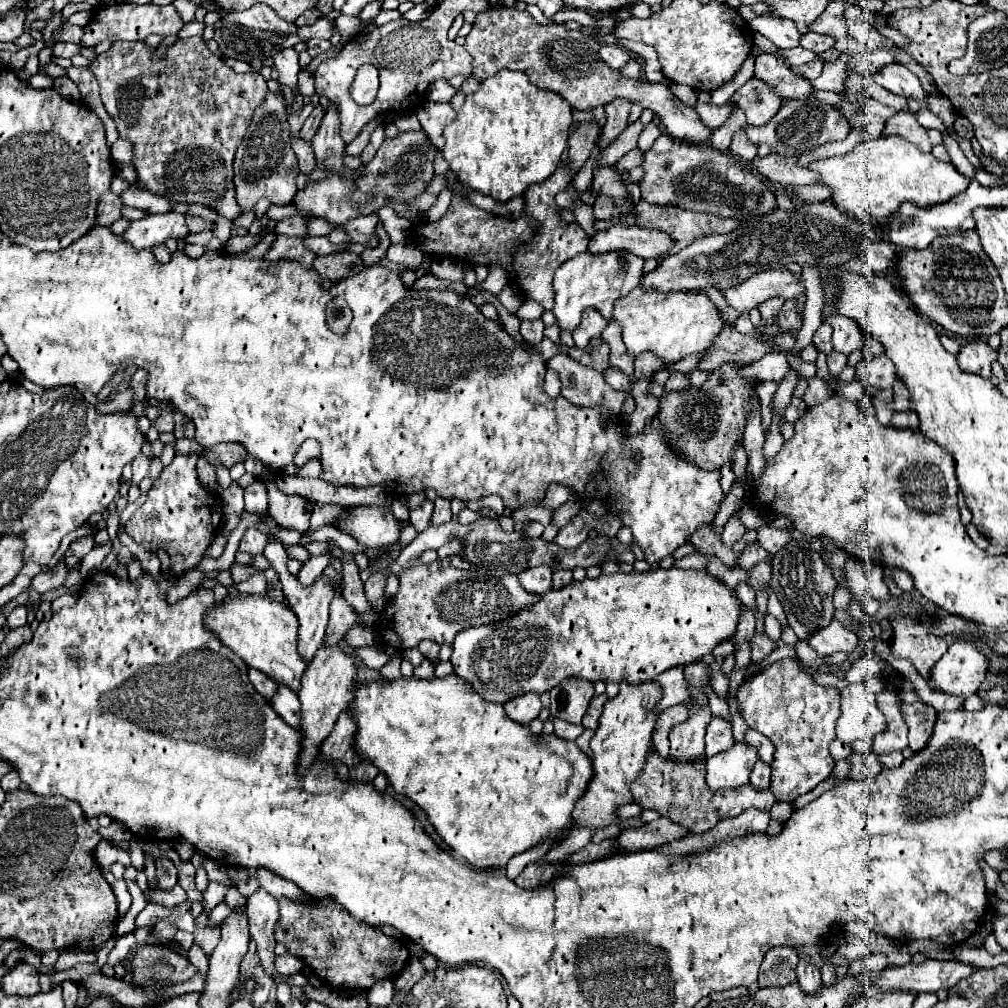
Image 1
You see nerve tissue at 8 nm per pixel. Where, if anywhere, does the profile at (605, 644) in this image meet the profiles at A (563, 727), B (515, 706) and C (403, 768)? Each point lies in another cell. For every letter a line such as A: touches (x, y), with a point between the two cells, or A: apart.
A: apart
B: touches (521, 694)
C: touches (476, 690)

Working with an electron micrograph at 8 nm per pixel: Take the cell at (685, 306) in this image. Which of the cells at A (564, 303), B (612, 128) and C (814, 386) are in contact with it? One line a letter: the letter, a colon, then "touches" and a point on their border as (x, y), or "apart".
A: touches (619, 298)
B: apart
C: apart

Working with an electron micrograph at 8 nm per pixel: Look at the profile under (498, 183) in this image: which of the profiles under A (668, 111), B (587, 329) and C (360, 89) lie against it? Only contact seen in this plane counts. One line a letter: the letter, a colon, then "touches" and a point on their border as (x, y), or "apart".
A: touches (530, 83)
B: apart
C: apart

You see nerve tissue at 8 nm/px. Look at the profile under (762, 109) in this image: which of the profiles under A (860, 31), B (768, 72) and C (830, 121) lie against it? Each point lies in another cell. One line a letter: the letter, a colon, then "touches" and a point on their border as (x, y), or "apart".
A: apart
B: touches (770, 85)
C: touches (772, 116)

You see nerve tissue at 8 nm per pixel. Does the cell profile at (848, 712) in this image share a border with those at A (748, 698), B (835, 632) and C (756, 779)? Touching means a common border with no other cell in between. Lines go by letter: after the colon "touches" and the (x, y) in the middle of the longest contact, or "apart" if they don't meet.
A: touches (839, 715)
B: apart
C: apart

